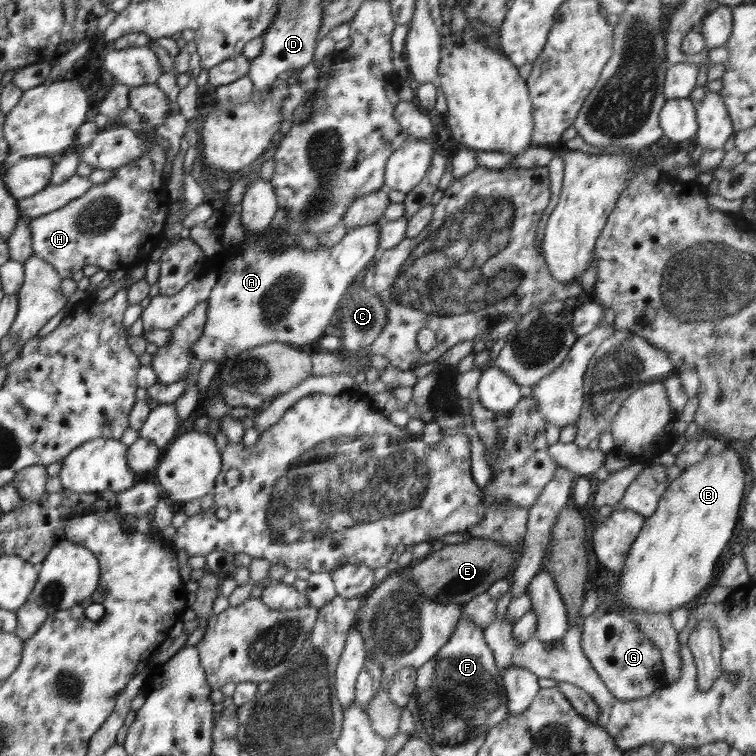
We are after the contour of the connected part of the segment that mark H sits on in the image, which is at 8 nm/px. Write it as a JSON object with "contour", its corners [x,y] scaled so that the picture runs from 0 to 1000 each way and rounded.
{"contour":[[[183,175],[183,179],[194,188],[197,196],[183,212],[153,222],[153,229],[143,239],[122,245],[114,257],[94,265],[82,275],[41,290],[38,303],[45,337],[56,340],[61,349],[69,349],[79,365],[95,368],[114,352],[127,352],[143,360],[169,357],[184,347],[194,345],[210,321],[218,317],[220,290],[228,270],[220,250],[221,239],[214,231],[220,202],[204,181],[188,175]]]}

